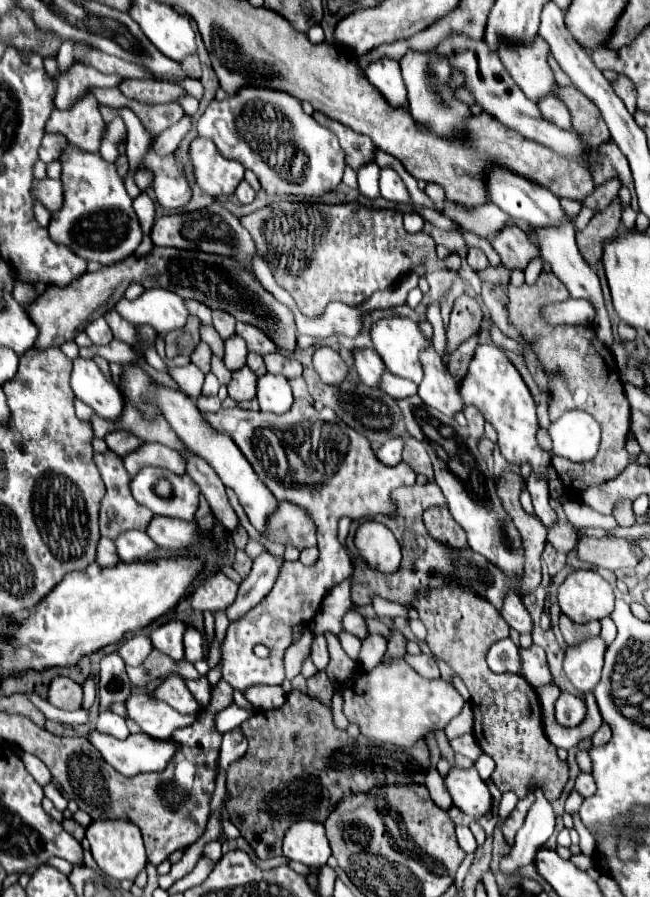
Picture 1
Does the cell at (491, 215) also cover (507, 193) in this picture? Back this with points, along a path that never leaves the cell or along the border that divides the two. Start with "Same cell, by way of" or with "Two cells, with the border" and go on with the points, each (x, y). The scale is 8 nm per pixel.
Two cells, with the border (490, 201), (503, 212), (515, 218), (526, 220), (535, 228)

